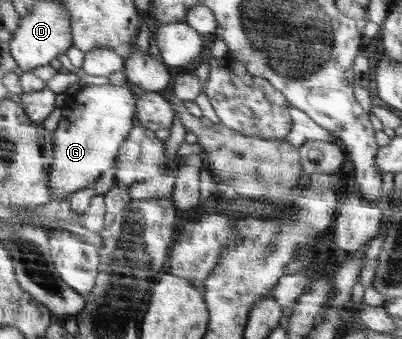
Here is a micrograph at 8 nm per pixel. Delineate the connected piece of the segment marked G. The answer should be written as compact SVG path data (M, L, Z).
M128 84L124 86L107 85L87 85L67 95L66 102L58 109L62 112L58 126L54 132L55 158L52 160L52 169L49 170L49 187L51 188L51 198L49 202L64 200L78 189L91 187L101 173L107 171L119 157L120 147L131 133L133 123L133 113L136 111L136 98L133 90Z

